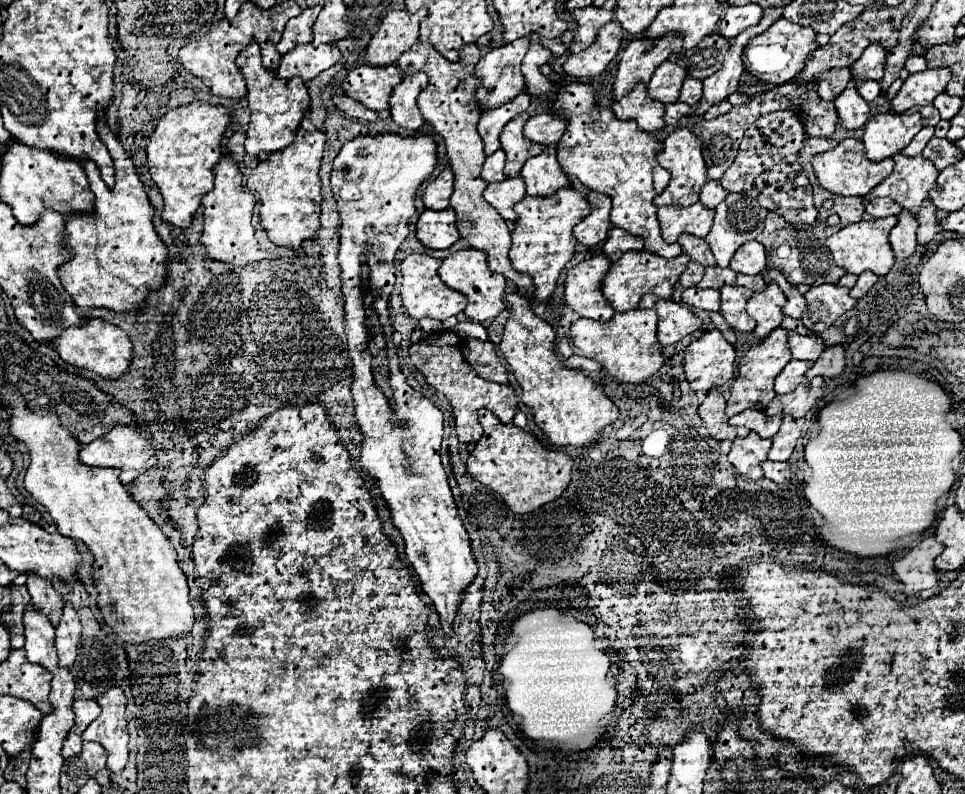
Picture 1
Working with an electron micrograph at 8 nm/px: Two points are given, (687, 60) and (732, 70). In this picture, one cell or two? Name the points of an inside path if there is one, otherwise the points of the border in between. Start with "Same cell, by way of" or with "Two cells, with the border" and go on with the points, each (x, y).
Two cells, with the border (703, 81), (708, 76), (718, 72), (723, 66), (723, 59), (729, 50), (731, 41)

